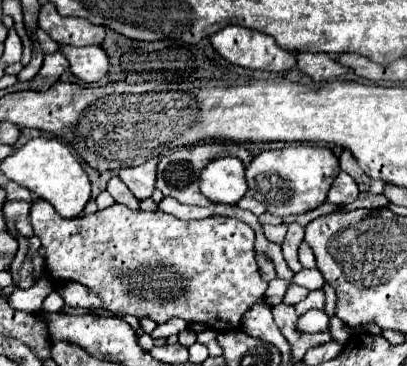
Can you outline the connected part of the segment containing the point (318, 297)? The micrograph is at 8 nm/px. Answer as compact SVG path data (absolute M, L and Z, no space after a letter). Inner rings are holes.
M323 290L310 291L309 296L305 300L295 304L295 312L299 312L299 316L301 316L301 314L305 314L311 308L323 308L323 300L325 300Z

